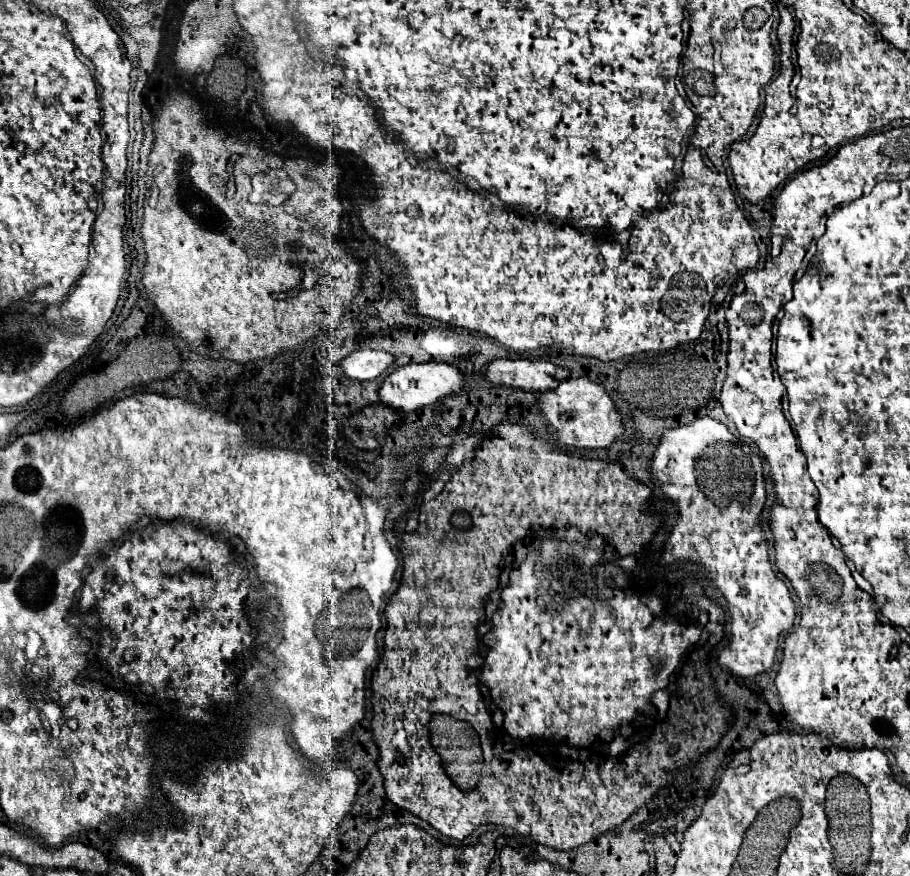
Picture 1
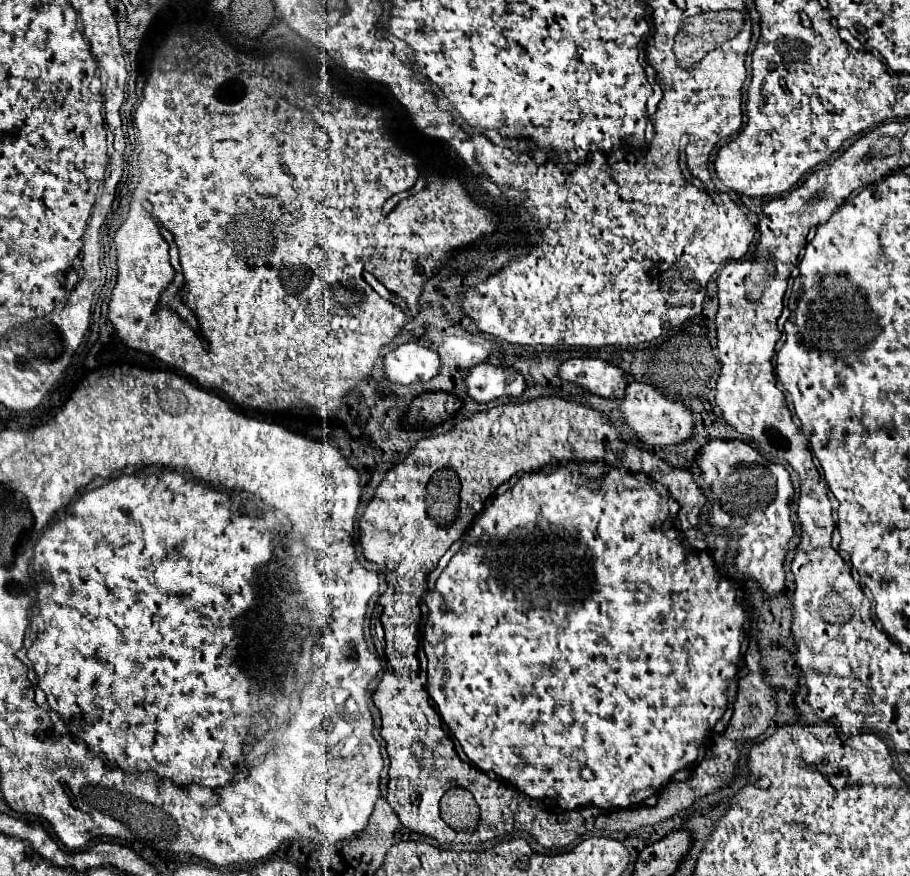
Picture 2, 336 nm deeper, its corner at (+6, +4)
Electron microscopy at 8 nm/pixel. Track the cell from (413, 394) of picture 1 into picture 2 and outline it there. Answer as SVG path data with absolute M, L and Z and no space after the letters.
M490 363L470 367L462 381L466 393L478 403L488 403L502 395L520 397L526 387L526 381L518 371L512 367L494 367Z

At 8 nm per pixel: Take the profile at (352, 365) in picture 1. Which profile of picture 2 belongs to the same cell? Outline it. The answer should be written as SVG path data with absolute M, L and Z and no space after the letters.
M404 343L384 357L384 377L400 385L430 381L438 373L438 367L438 353L418 343Z

